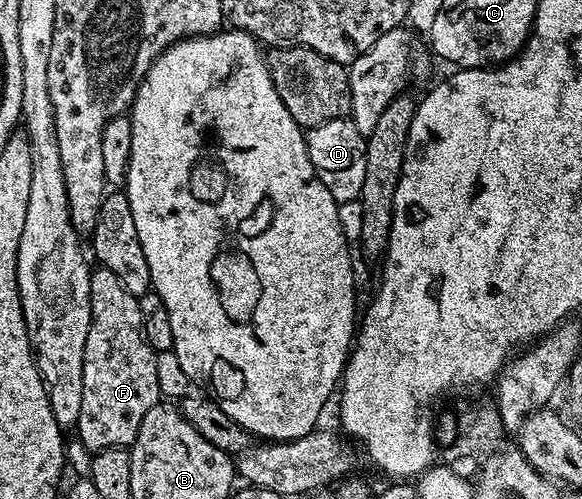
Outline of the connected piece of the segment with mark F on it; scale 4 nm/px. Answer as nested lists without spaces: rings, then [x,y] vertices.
[[[102,267],[91,270],[89,291],[92,322],[85,340],[84,387],[77,440],[92,455],[103,449],[129,447],[137,439],[141,419],[149,407],[160,404],[156,350],[145,339],[139,298],[125,291],[125,283]]]

